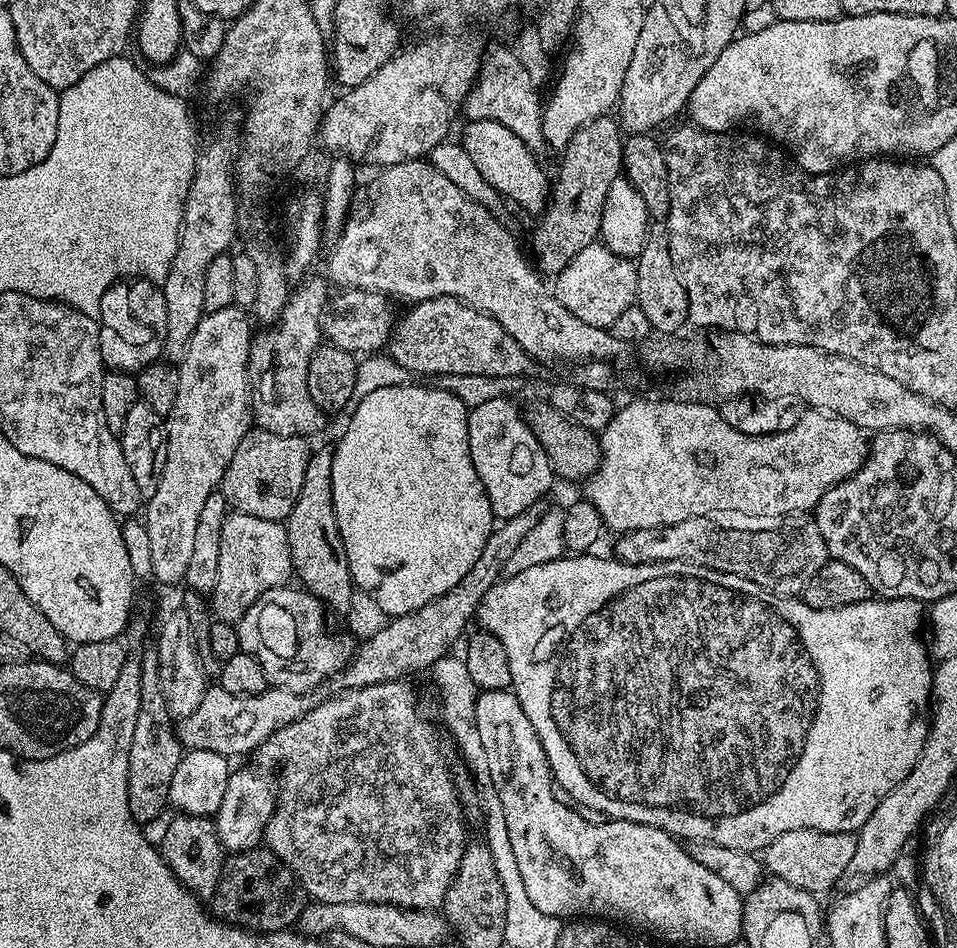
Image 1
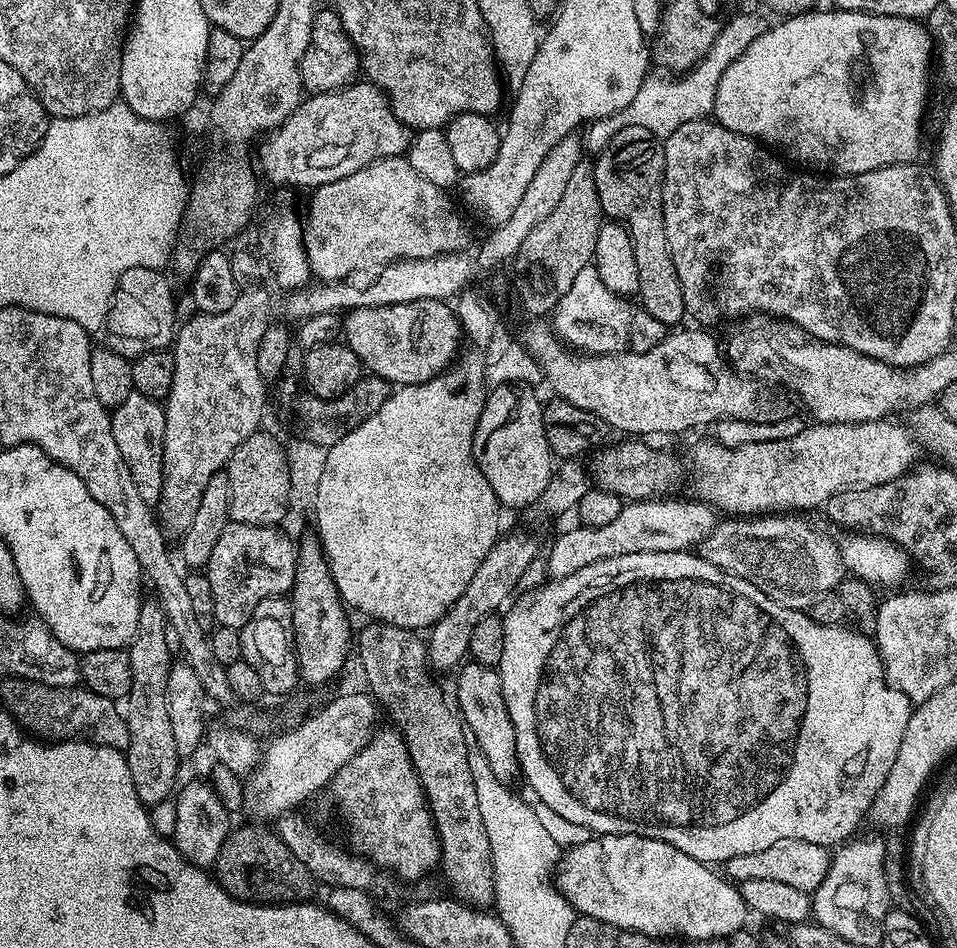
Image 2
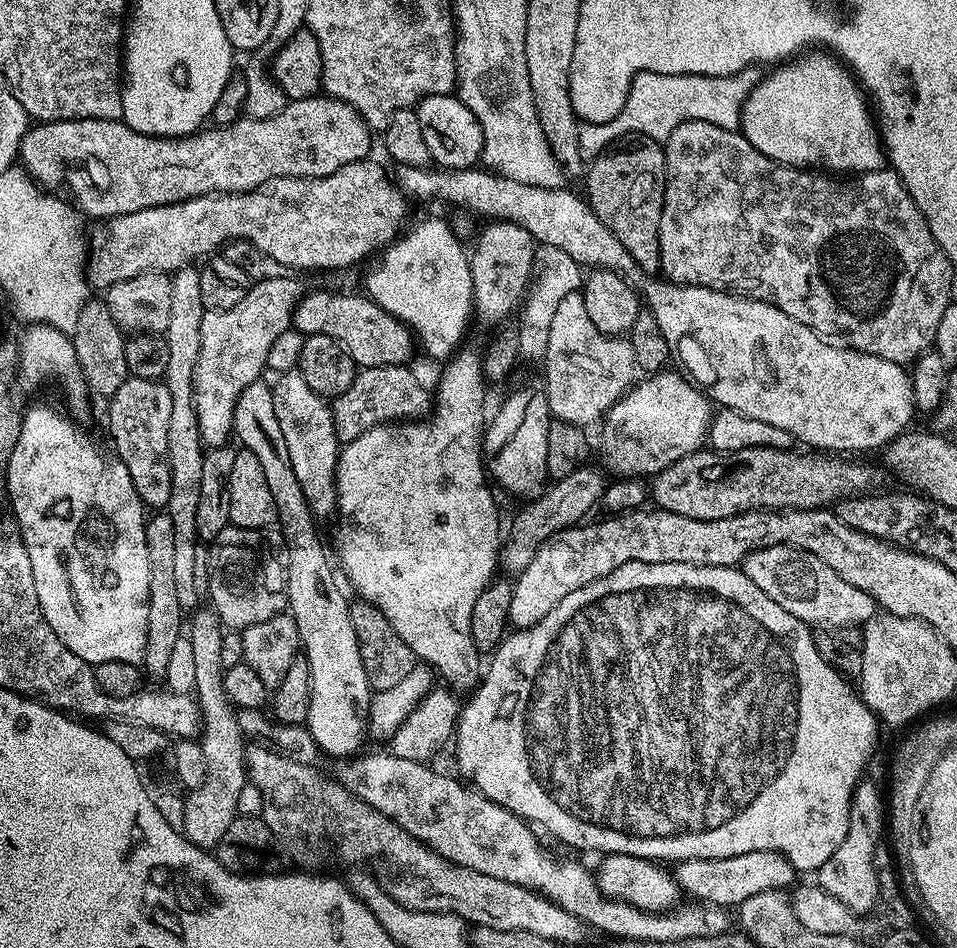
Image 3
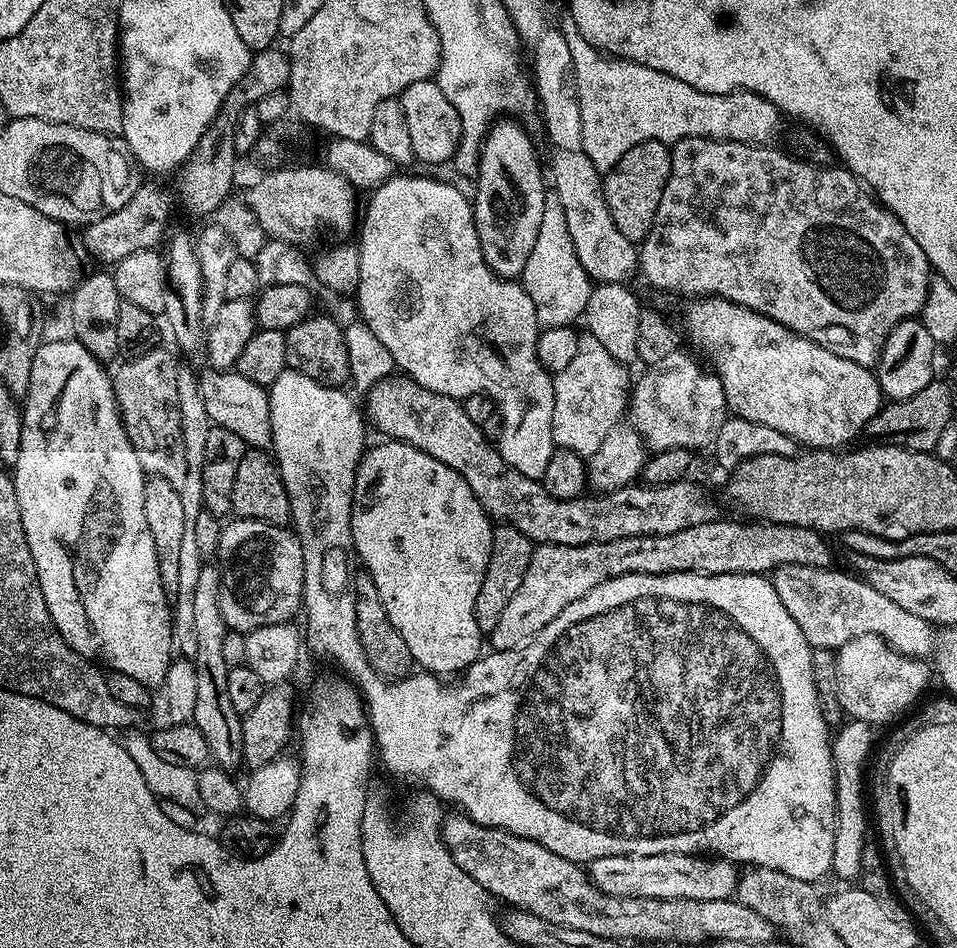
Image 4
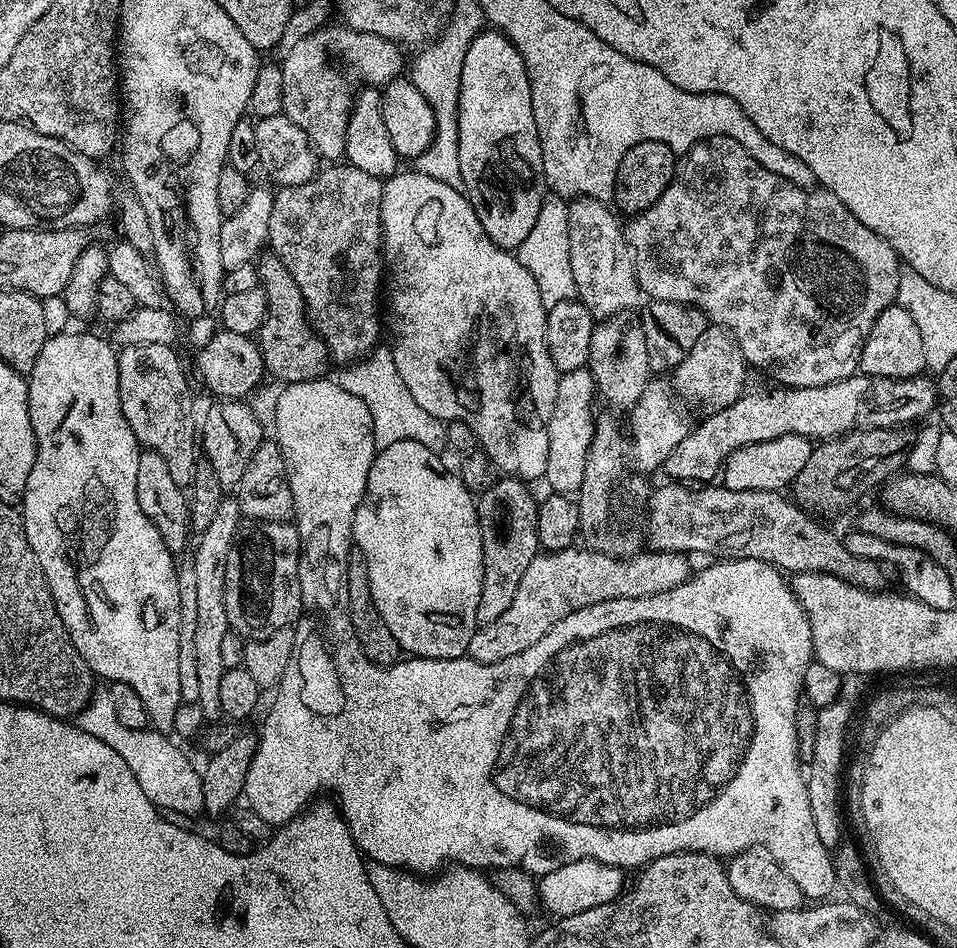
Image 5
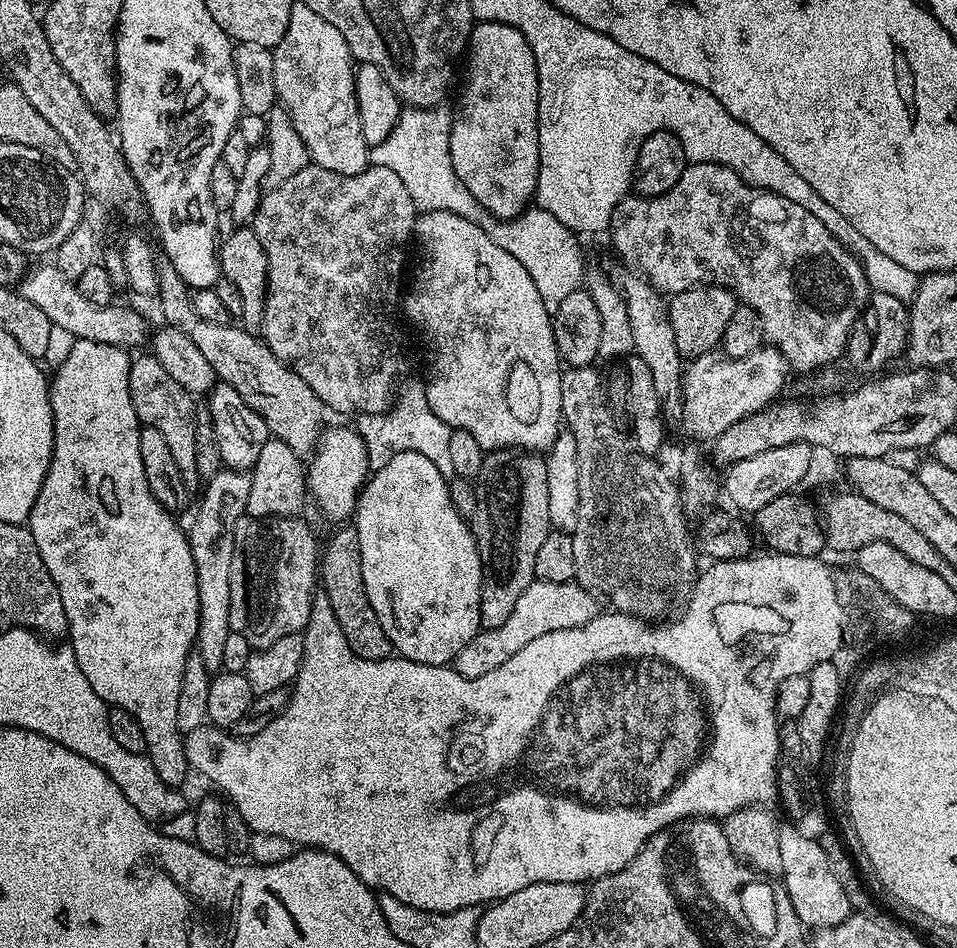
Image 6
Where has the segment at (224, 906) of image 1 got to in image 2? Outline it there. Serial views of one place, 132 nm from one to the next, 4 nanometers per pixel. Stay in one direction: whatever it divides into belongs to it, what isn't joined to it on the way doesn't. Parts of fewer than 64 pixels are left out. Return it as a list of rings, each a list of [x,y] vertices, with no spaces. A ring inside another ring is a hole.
[[[248,822],[245,828],[233,827],[214,865],[215,879],[234,898],[251,904],[306,904],[318,889],[315,876],[290,854],[286,842],[271,827]]]

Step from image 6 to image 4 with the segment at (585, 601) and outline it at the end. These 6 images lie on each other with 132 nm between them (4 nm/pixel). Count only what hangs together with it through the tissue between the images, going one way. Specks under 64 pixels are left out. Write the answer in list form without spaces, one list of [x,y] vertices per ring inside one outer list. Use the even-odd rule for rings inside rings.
[[[713,518],[710,522],[661,536],[618,538],[605,544],[562,546],[542,544],[533,547],[530,566],[522,578],[522,586],[506,602],[498,626],[490,634],[491,647],[498,652],[521,652],[570,602],[578,602],[582,594],[594,590],[602,582],[624,574],[670,574],[671,572],[704,572],[714,574],[768,574],[783,564],[801,564],[815,568],[832,568],[832,548],[821,533],[809,528],[741,522]]]

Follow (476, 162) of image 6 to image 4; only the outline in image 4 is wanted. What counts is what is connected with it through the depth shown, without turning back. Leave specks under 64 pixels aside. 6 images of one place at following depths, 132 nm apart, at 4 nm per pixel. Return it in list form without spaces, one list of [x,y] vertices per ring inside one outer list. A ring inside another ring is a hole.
[[[497,119],[480,145],[480,161],[474,173],[476,200],[471,201],[472,217],[478,230],[482,260],[504,280],[523,277],[542,223],[546,176],[540,173],[536,148],[524,132],[527,132],[525,125],[515,119]]]

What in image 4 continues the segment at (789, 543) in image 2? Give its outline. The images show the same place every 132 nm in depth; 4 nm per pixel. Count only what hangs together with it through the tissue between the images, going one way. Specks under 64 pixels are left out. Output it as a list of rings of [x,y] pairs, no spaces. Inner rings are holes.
[[[783,564],[770,576],[774,590],[778,590],[778,598],[782,598],[782,606],[786,606],[790,618],[798,622],[798,630],[802,630],[806,642],[813,649],[838,650],[854,638],[872,634],[882,638],[903,656],[928,658],[933,655],[933,625],[918,618],[918,614],[902,610],[890,602],[886,594],[878,594],[878,590],[874,590],[874,586],[867,584],[859,575],[847,576],[836,571],[832,568]]]

